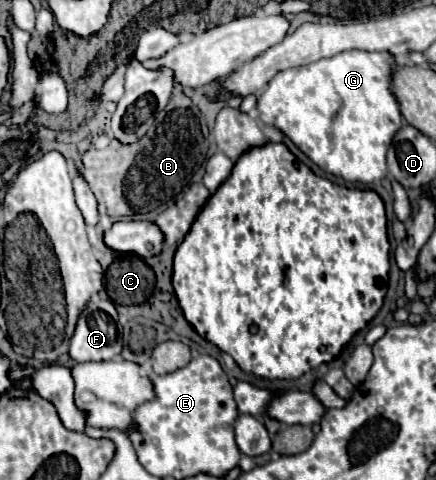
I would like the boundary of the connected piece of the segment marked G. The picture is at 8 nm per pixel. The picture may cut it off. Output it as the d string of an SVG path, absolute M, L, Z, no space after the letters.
M347 50L331 58L321 58L305 66L283 70L259 96L257 108L261 112L261 122L283 130L283 134L287 134L303 154L307 154L321 170L331 172L333 176L365 184L383 180L387 174L385 154L393 142L395 132L403 126L399 102L391 92L393 66L395 58L389 52Z

